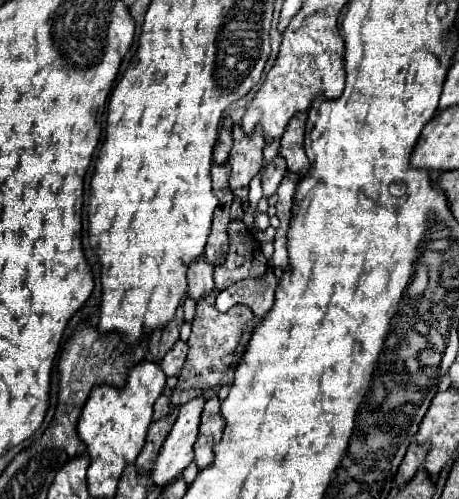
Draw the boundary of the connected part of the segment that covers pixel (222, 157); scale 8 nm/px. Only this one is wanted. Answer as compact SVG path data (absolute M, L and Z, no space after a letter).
M222 127L220 135L218 135L218 143L214 147L214 163L226 163L228 153L232 149L232 129L230 127Z

